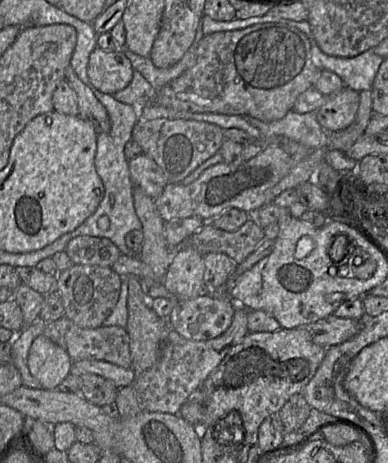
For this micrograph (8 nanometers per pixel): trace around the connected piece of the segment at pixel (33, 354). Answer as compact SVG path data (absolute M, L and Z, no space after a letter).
M45 335L37 337L28 353L28 367L43 389L54 390L72 371L67 352Z

